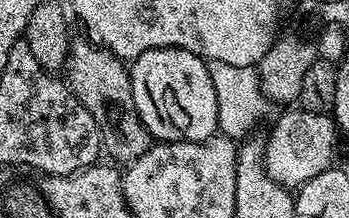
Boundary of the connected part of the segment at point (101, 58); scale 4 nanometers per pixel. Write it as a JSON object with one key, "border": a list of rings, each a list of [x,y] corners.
{"border":[[[89,41],[71,42],[70,57],[64,68],[64,79],[70,88],[70,94],[75,95],[92,113],[102,134],[102,146],[105,154],[114,159],[133,161],[138,159],[152,146],[152,136],[136,113],[136,105],[132,101],[132,85],[127,64],[118,59],[105,47],[97,46]]]}

